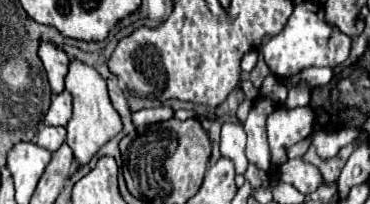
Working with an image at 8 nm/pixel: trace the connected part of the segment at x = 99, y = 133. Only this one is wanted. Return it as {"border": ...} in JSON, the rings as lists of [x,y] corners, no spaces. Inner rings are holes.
{"border":[[[77,59],[71,61],[69,75],[65,77],[65,89],[73,97],[73,117],[65,127],[67,129],[67,141],[65,143],[73,151],[73,159],[77,163],[75,171],[77,171],[83,165],[87,165],[93,159],[93,155],[123,129],[123,123],[121,123],[119,113],[111,105],[105,79],[93,67],[89,67]]]}

